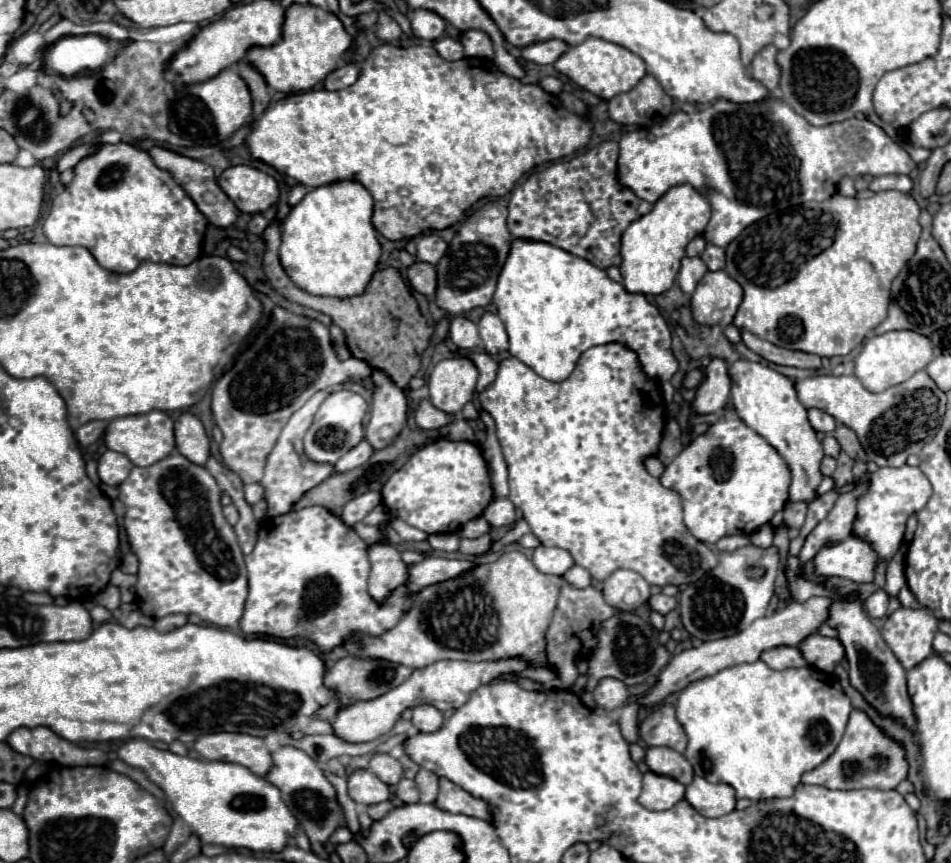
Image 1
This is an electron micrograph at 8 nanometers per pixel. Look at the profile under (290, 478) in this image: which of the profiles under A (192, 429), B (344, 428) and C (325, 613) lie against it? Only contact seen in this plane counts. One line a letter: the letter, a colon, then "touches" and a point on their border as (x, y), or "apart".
A: apart
B: touches (308, 429)
C: touches (280, 514)

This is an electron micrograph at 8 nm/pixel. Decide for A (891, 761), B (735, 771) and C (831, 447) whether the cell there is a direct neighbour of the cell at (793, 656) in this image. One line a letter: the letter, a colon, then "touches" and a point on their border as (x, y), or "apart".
A: apart
B: touches (780, 669)
C: apart

